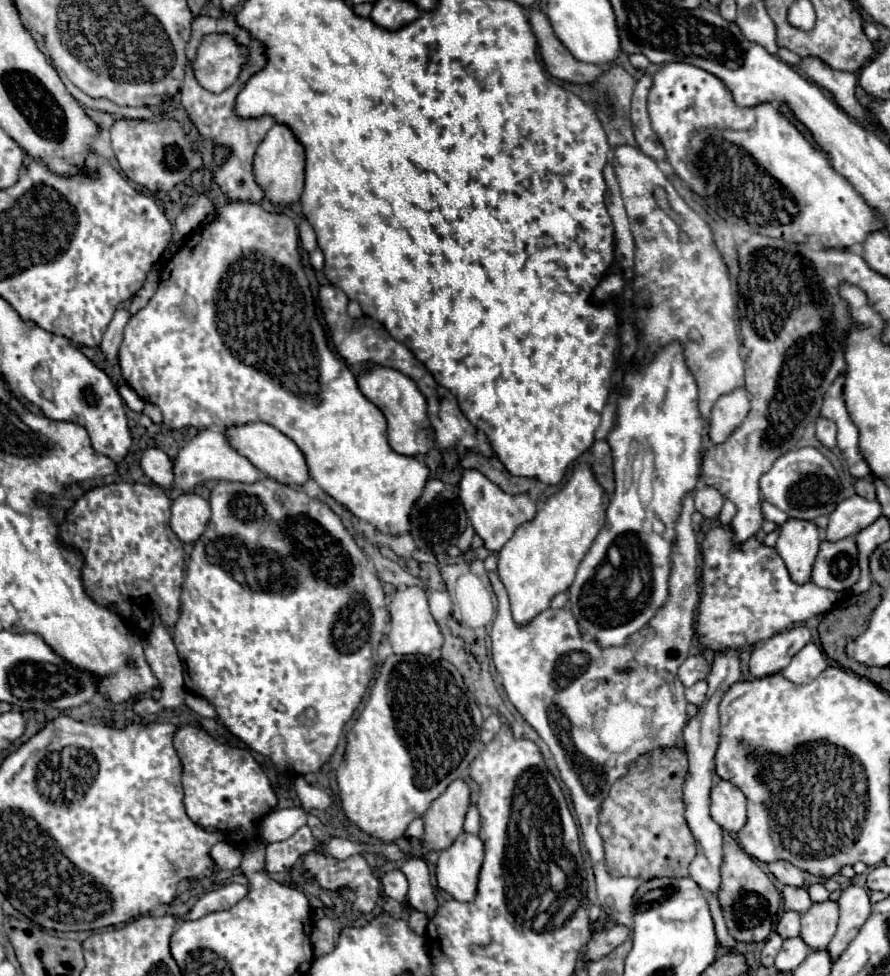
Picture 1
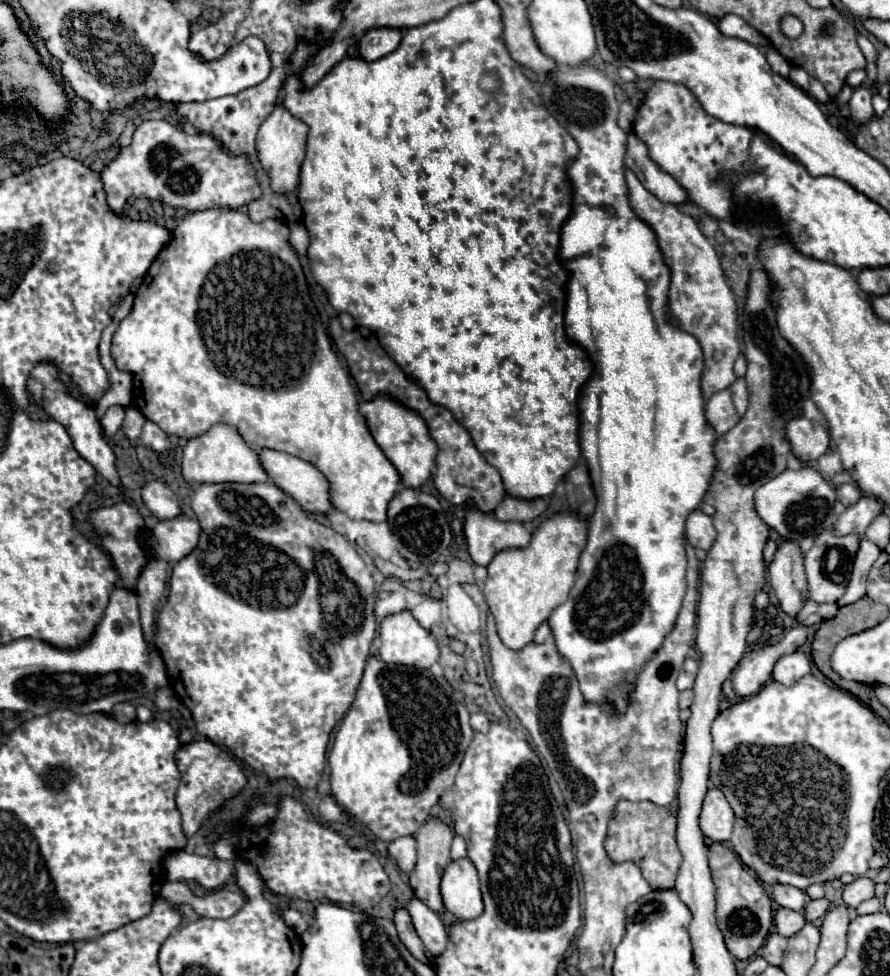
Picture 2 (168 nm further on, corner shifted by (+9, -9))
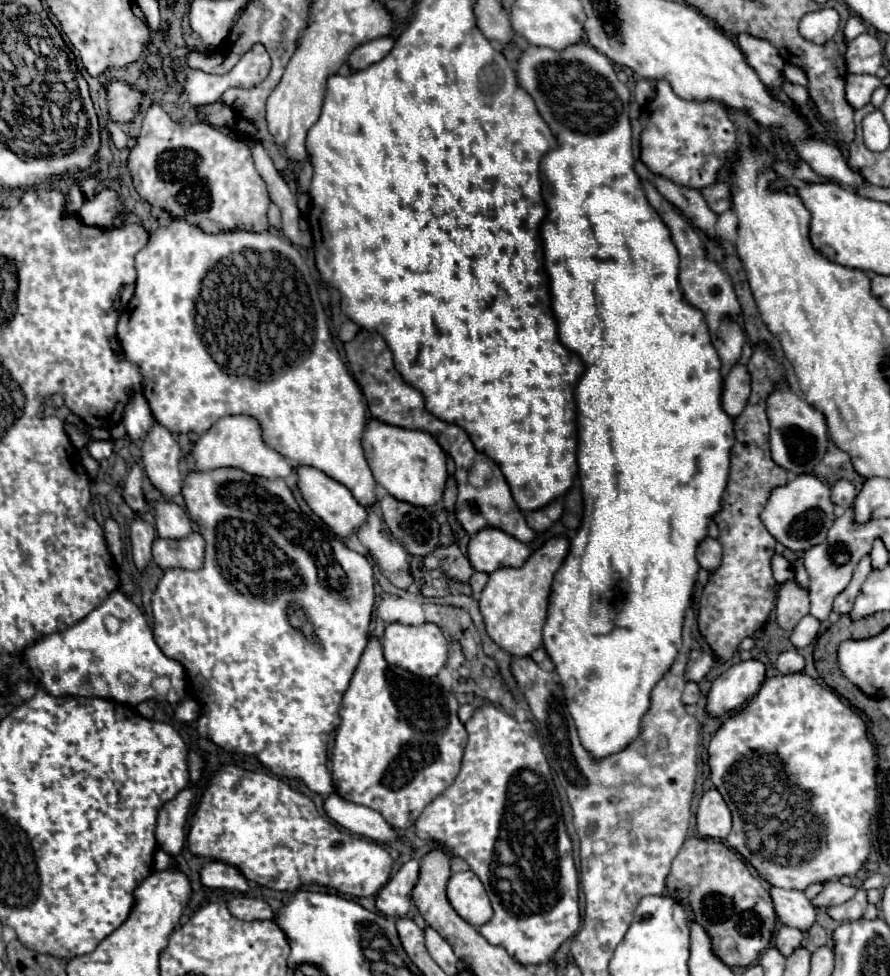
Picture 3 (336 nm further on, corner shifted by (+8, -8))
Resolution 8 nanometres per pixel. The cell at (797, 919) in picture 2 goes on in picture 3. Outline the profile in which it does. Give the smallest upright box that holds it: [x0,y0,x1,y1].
[774,926,804,956]

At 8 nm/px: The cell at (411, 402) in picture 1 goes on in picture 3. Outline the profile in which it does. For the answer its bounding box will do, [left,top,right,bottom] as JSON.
[362,418,446,506]

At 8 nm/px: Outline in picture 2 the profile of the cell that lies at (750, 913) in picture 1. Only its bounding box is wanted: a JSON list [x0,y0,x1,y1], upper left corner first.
[709,843,773,959]

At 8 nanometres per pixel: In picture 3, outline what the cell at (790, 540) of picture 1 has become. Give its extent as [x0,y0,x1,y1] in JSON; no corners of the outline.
[776,580,810,630]

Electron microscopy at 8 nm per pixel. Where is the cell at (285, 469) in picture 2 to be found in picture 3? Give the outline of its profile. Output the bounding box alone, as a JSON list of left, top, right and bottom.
[294,464,368,536]

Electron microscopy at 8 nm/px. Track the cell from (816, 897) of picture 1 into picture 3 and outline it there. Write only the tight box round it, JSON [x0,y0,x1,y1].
[828,890,868,920]

